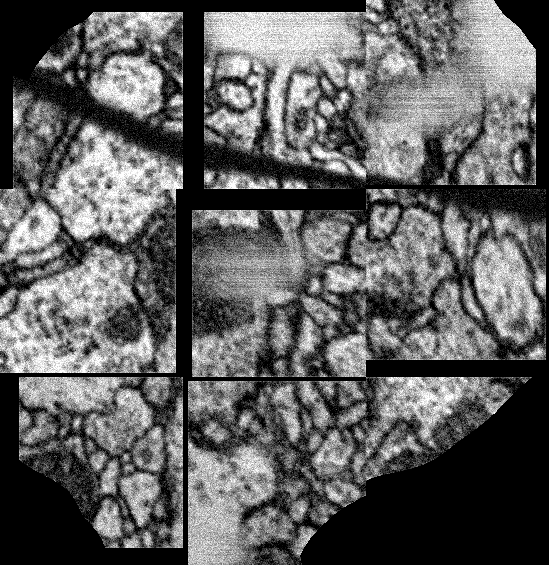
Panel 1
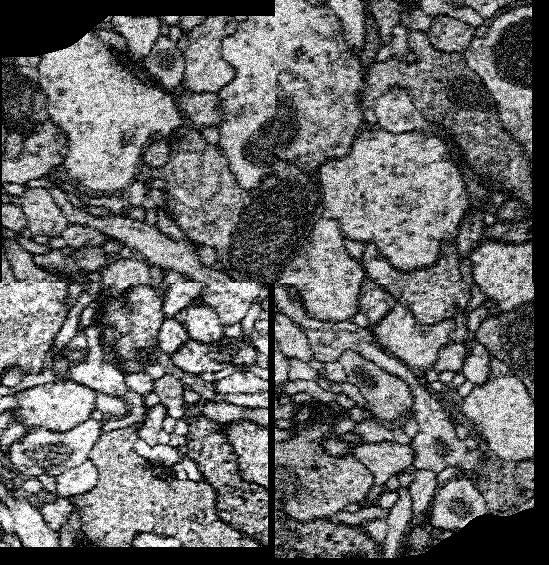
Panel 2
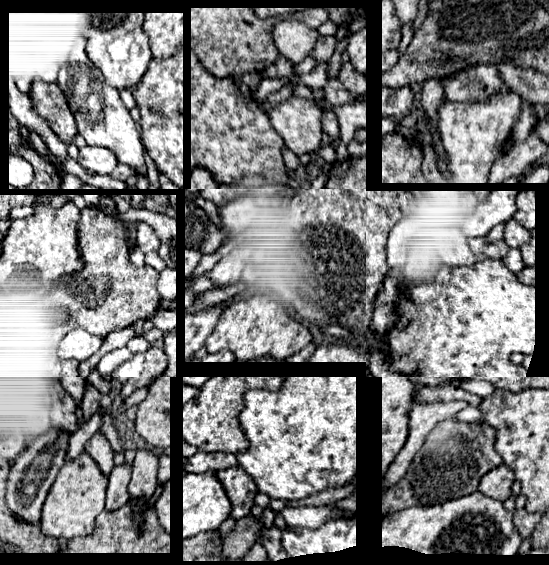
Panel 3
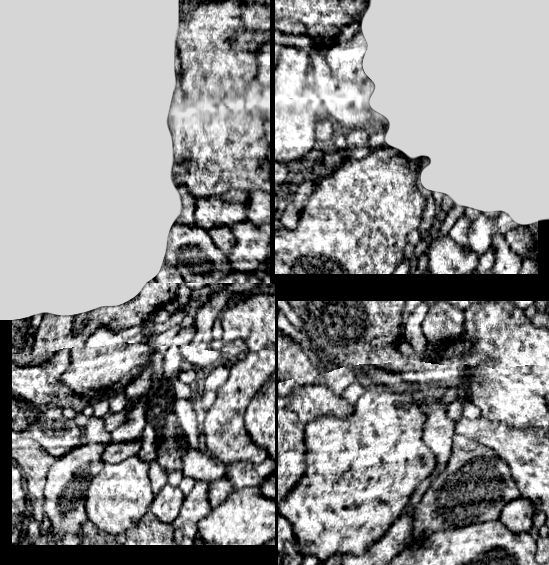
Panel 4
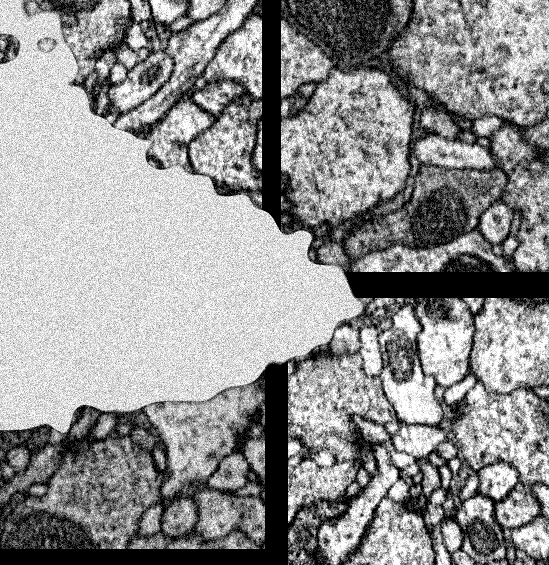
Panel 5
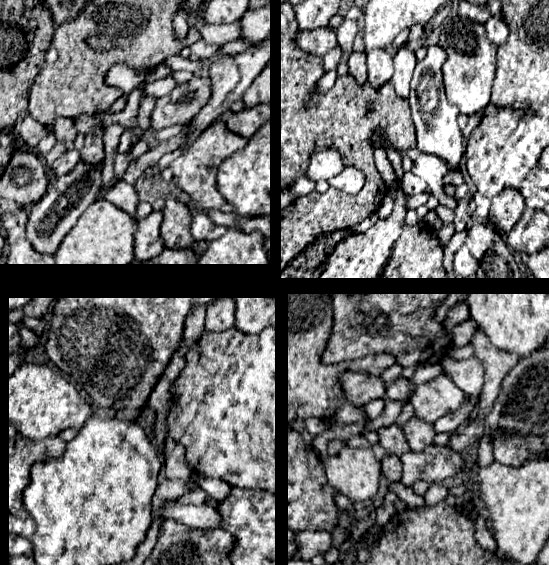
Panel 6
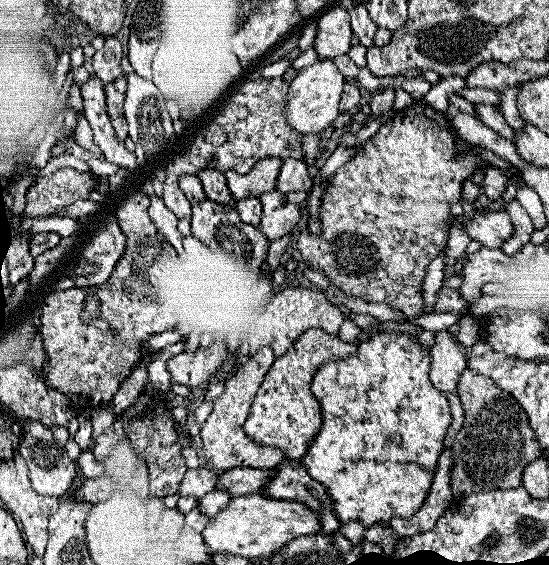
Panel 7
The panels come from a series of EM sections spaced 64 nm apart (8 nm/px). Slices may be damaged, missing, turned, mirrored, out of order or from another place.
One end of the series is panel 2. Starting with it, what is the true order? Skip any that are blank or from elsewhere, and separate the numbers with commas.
2, 1, 5, 6, 3, 4, 7

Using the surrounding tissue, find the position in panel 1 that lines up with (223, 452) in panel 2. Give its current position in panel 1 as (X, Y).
(420, 176)

